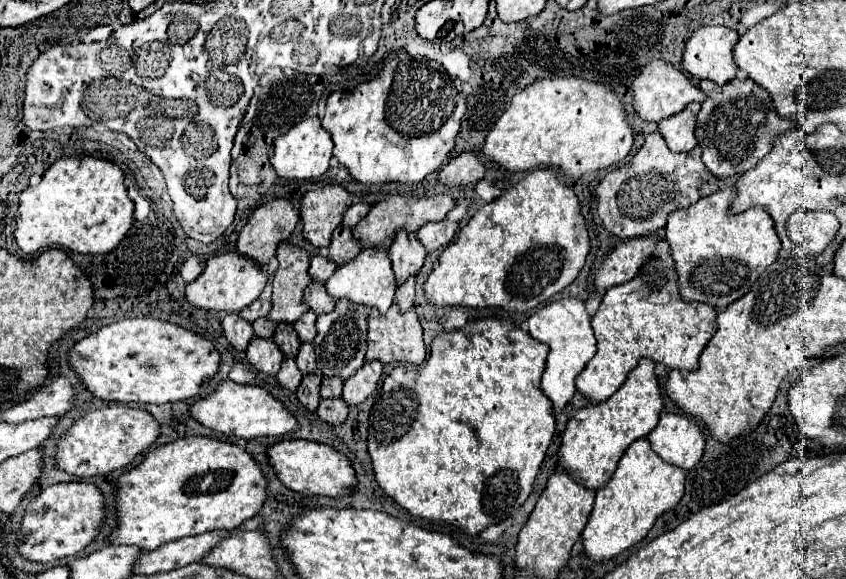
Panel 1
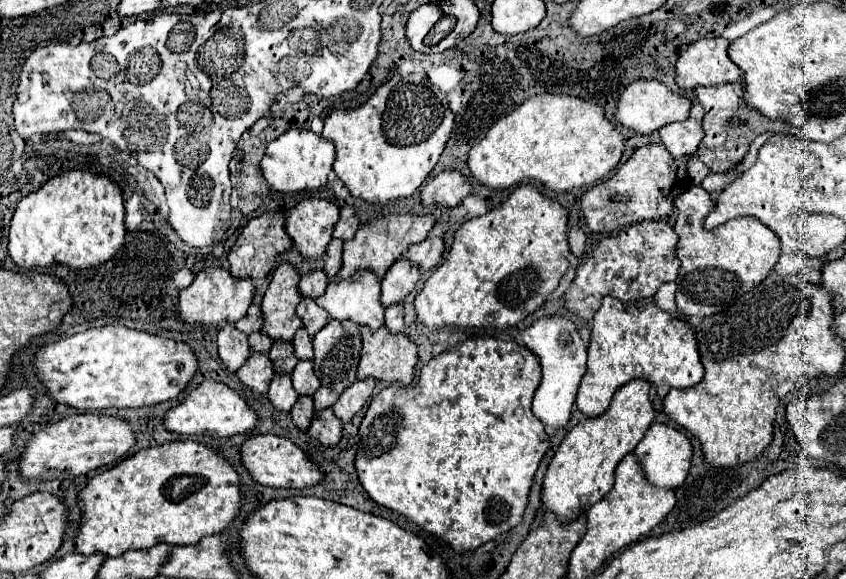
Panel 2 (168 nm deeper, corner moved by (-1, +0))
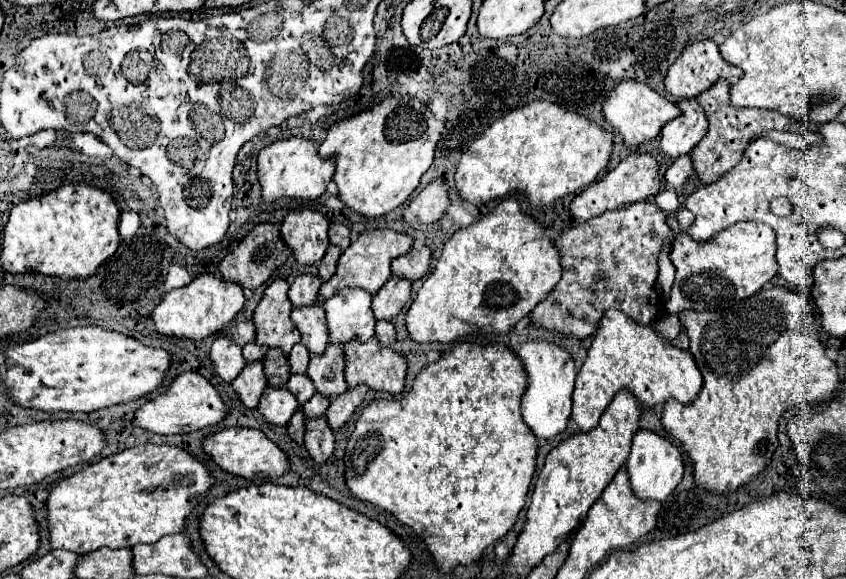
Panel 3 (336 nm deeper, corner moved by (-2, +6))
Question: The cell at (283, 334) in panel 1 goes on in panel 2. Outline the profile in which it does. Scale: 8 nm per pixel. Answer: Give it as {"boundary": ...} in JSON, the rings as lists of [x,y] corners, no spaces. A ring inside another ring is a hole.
{"boundary":[[[275,341],[269,355],[267,355],[273,363],[273,371],[279,375],[291,375],[297,359],[293,355],[293,345],[291,343],[283,343],[283,341]]]}

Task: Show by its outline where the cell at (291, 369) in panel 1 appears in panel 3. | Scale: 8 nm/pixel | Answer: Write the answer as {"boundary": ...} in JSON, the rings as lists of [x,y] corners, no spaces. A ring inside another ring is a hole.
{"boundary":[[[268,385],[264,389],[262,399],[258,403],[258,411],[274,425],[286,425],[296,409],[298,409],[296,395],[292,395],[286,387],[276,389],[274,385]]]}

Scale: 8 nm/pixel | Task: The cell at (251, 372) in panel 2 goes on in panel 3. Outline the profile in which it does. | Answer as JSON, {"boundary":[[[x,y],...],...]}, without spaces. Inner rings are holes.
{"boundary":[[[260,361],[246,363],[246,367],[238,373],[238,377],[232,381],[234,391],[240,395],[246,407],[254,409],[260,401],[260,395],[266,387],[266,377],[264,377],[264,367]]]}

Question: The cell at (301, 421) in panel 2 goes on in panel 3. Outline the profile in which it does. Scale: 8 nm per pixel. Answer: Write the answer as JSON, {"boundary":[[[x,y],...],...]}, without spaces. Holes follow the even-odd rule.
{"boundary":[[[298,407],[298,411],[292,415],[292,419],[290,419],[290,423],[288,423],[288,435],[294,439],[294,441],[302,441],[302,437],[304,437],[304,413],[302,413],[302,409]]]}

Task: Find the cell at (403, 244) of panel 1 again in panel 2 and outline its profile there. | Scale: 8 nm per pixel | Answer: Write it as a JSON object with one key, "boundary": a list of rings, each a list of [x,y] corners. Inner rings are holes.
{"boundary":[[[405,259],[395,261],[381,281],[381,305],[391,307],[401,303],[415,289],[419,279],[421,271],[417,267],[411,267]]]}

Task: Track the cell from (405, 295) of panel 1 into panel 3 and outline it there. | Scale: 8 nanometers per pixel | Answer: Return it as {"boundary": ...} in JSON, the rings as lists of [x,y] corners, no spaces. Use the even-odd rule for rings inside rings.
{"boundary":[[[378,321],[376,325],[376,337],[382,345],[392,345],[396,339],[396,327],[392,321]]]}

